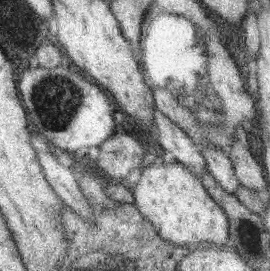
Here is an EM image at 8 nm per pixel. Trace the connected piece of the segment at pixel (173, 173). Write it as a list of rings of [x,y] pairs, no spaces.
[[[173,162],[169,166],[149,166],[143,170],[139,184],[133,186],[135,204],[141,208],[145,218],[149,218],[161,238],[177,246],[199,246],[203,242],[213,242],[219,246],[227,246],[231,240],[231,220],[225,208],[209,194],[205,182],[193,174],[181,162]]]

